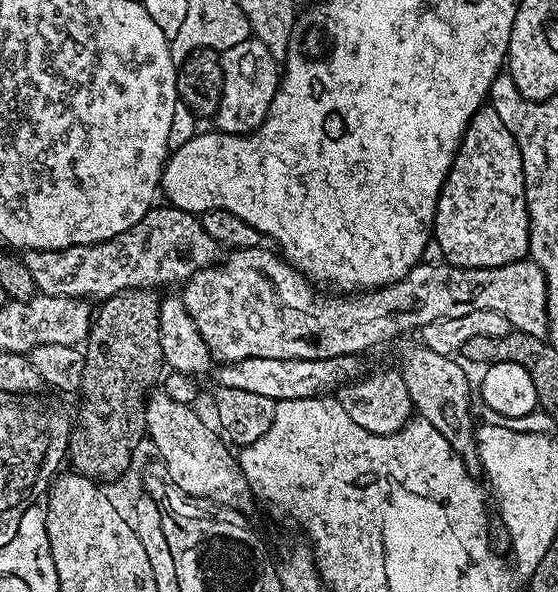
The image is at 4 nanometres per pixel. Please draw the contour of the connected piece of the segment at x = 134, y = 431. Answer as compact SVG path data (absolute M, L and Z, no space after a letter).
M141 288L139 290L123 290L114 296L103 299L101 310L97 309L94 314L94 321L92 329L88 332L86 345L83 347L84 351L84 368L82 371L82 386L84 382L84 407L80 410L80 423L71 427L68 435L68 453L66 455L67 461L72 461L71 469L77 474L81 474L84 478L90 478L100 484L107 484L114 481L116 478L122 476L124 472L131 466L131 457L134 453L134 448L137 447L138 442L146 437L148 425L146 424L146 416L144 415L144 407L146 405L146 395L153 389L152 385L156 381L158 383L162 378L162 371L165 369L166 363L164 361L164 353L162 352L162 340L160 339L160 304L162 301L161 295L155 289Z

